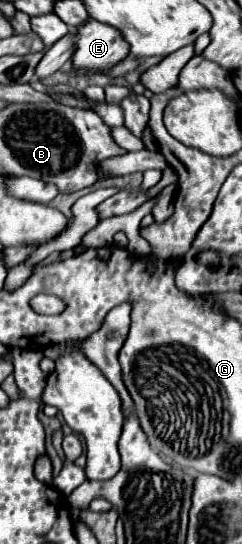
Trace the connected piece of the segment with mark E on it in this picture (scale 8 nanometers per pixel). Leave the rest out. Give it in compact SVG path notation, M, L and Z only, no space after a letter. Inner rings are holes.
M89 19L75 31L75 51L71 57L73 69L85 71L109 71L121 63L129 53L129 45L123 35L105 23Z

